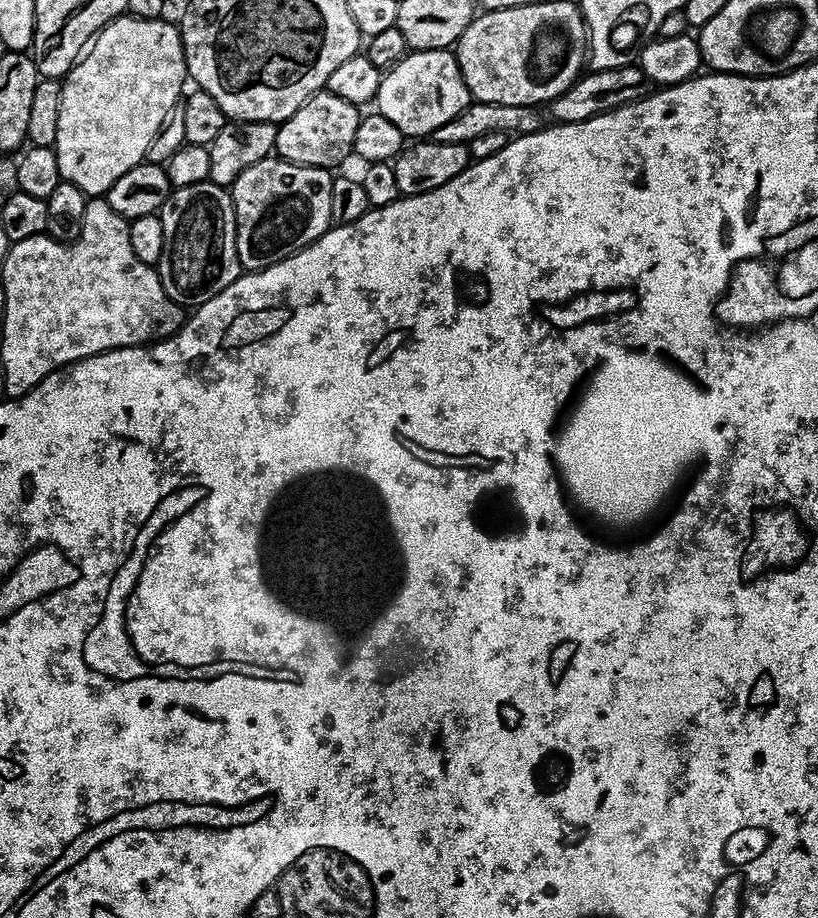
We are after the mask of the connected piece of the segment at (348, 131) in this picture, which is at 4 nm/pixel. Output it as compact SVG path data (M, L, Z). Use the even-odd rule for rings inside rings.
M327 90L315 92L302 107L294 110L290 119L277 127L275 155L302 166L335 169L335 164L353 155L354 134L361 115L361 109L346 102L346 98L338 98L338 94Z

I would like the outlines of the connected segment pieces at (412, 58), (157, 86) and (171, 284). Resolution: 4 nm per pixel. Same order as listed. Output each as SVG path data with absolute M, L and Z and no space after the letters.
M443 48L409 51L407 56L381 75L375 111L380 112L408 138L428 138L438 126L446 126L470 102L468 87L460 73L455 55Z
M127 14L117 16L112 23L107 24L102 31L93 39L90 47L76 61L76 65L70 69L67 76L63 77L60 89L62 90L62 106L58 106L58 138L54 145L56 157L58 158L58 170L60 171L61 180L69 180L74 186L78 186L84 195L89 198L103 197L134 166L138 166L148 155L148 147L154 142L156 135L160 133L160 128L164 120L172 112L172 109L181 103L182 93L185 91L184 80L189 79L186 58L184 57L184 47L180 37L180 29L175 23L167 24L167 19L143 20L137 16Z
M203 180L194 186L173 188L168 200L159 210L162 222L162 258L158 265L162 290L175 304L188 310L195 310L206 303L214 294L226 290L242 275L238 246L236 245L236 211L232 205L232 193L225 185L213 184L211 180Z

